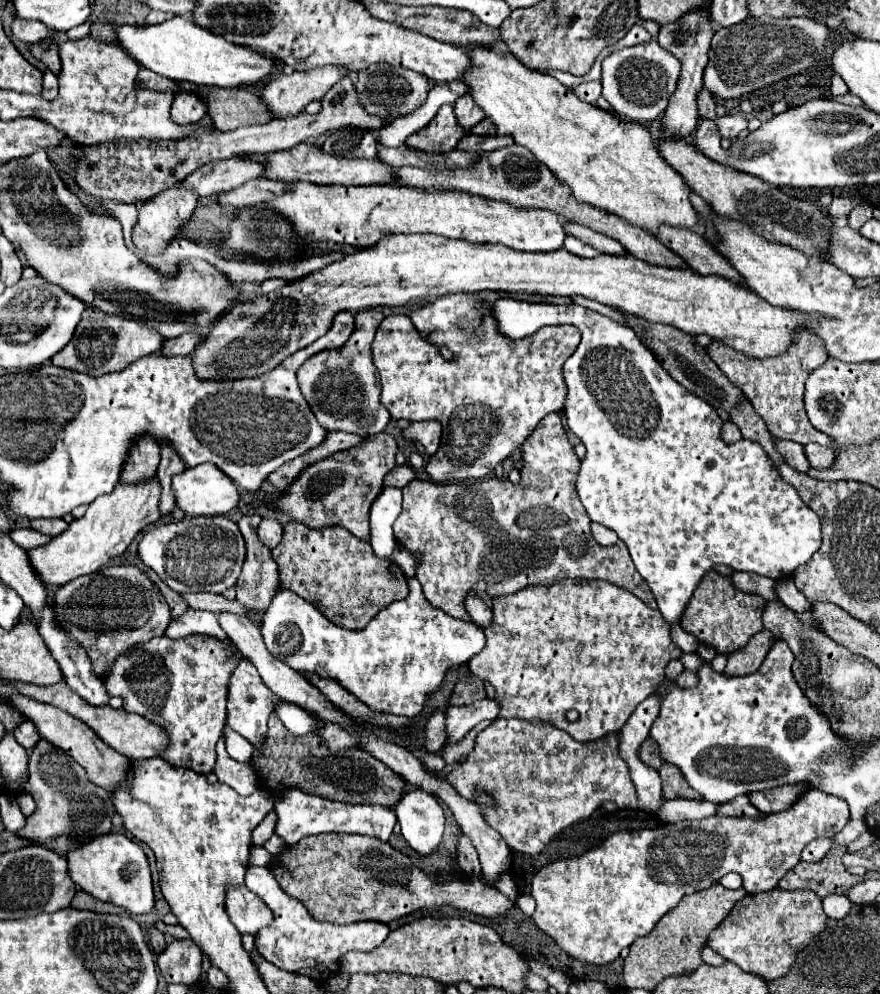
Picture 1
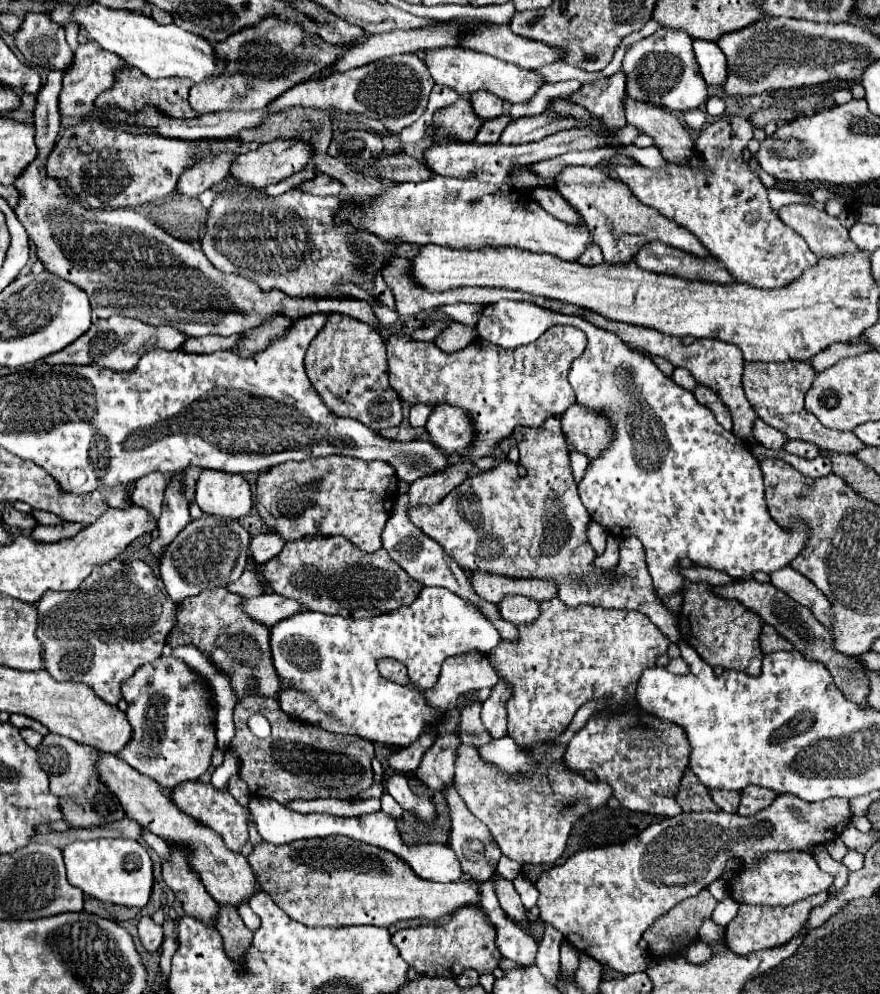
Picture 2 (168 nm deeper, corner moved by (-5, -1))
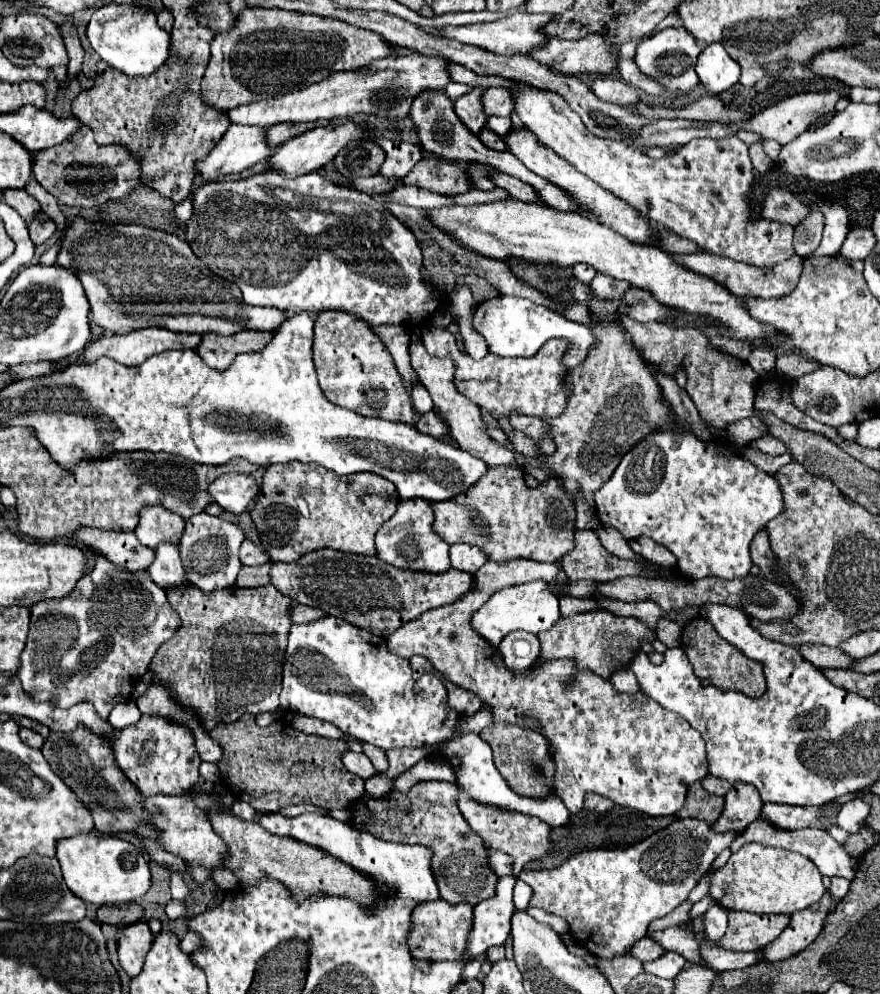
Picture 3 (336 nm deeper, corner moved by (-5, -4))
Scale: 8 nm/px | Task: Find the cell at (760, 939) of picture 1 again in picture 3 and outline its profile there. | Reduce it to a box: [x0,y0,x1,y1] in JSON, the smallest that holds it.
[722,912,790,952]

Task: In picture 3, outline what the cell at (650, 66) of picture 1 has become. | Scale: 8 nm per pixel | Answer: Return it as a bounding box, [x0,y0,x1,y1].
[634,26,702,98]

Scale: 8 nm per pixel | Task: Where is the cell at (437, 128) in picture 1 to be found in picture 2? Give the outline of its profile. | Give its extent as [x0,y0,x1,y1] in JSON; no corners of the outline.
[432,97,482,141]

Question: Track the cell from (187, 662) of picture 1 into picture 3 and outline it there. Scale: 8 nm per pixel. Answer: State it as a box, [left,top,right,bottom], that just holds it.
[112,714,202,796]

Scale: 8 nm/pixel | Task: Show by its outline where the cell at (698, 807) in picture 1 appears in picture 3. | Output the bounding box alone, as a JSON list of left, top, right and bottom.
[388,562,706,816]

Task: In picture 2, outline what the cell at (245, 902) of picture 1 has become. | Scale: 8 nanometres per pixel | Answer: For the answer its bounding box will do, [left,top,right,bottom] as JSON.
[98,753,258,907]

